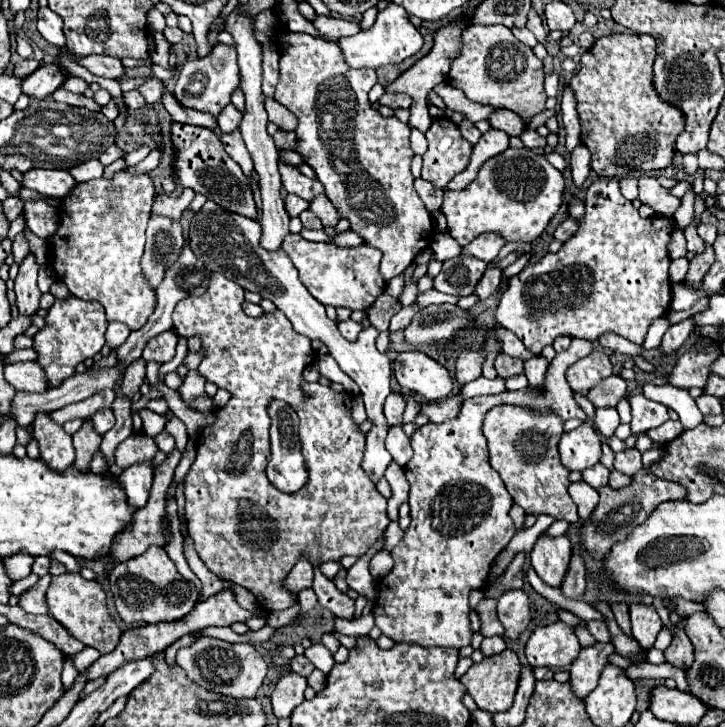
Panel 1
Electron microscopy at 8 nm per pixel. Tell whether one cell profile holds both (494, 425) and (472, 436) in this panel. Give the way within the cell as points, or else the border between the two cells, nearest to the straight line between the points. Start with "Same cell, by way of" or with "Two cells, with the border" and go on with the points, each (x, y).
Two cells, with the border (504, 482), (489, 462), (489, 447), (482, 431), (487, 412), (495, 406), (507, 403), (530, 409), (534, 415), (546, 415), (548, 413)

